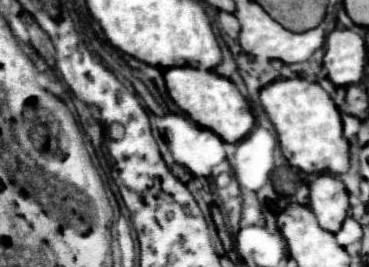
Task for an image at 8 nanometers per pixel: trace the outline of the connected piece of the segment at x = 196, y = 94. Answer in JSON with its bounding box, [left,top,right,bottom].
[165,66,255,144]

